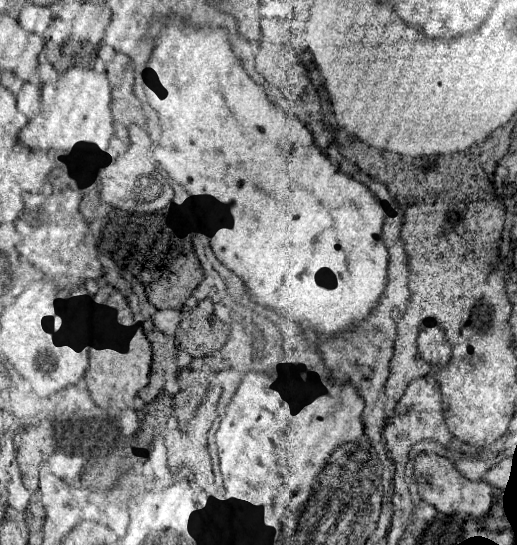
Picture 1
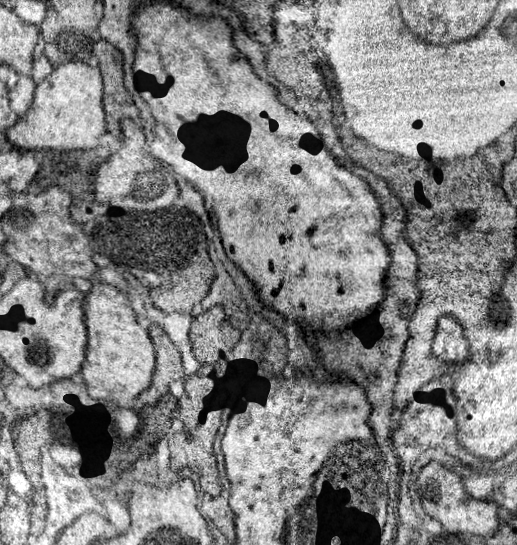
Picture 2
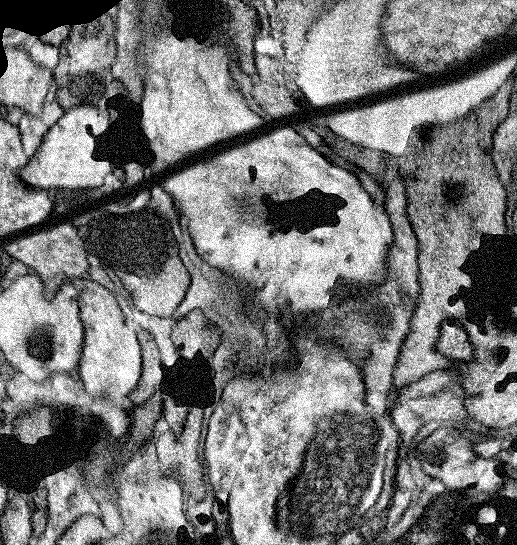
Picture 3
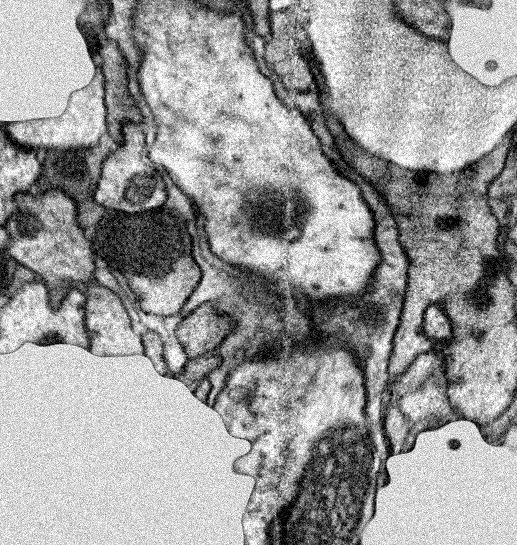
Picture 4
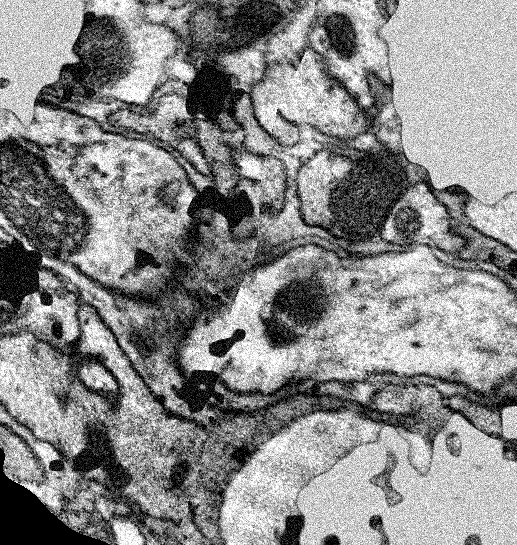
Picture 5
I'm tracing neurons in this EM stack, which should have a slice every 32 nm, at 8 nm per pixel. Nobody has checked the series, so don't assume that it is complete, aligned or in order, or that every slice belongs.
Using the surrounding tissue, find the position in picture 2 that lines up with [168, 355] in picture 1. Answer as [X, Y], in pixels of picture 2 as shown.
[175, 361]

